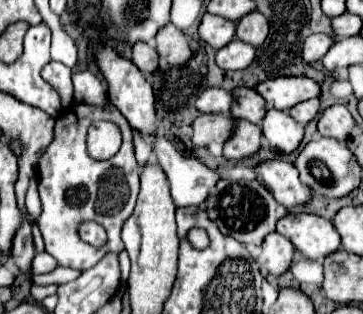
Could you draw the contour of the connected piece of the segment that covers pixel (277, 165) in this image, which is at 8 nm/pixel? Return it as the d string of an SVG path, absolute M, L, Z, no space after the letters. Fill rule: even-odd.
M266 160L256 168L258 182L270 190L270 194L288 210L294 206L304 206L312 200L312 190L304 186L298 178L294 164L284 160Z

